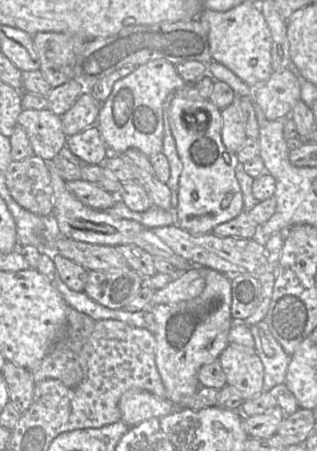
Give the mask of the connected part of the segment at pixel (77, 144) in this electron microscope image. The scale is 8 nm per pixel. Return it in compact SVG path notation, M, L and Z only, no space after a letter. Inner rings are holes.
M96 126L68 136L65 147L86 164L101 164L109 156L108 148Z

